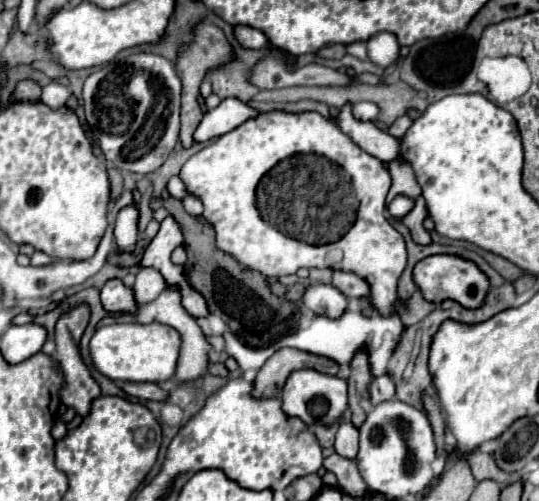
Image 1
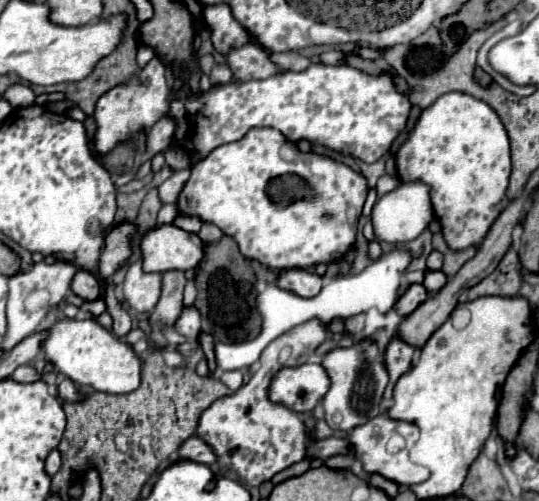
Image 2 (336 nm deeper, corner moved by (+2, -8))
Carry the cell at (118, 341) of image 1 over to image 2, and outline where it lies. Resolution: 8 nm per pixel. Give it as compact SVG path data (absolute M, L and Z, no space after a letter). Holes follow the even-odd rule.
M57 316L47 330L47 336L41 342L45 360L51 362L61 374L71 378L79 386L89 386L107 394L127 394L137 390L141 382L141 358L133 348L105 330L93 318L65 318Z

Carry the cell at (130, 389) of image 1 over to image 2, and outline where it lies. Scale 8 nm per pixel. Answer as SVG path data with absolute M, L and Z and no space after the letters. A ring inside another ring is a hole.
M65 378L65 380L61 380L61 382L59 382L57 392L59 392L59 396L61 396L65 402L75 402L75 400L79 400L79 398L81 398L79 390L73 386L73 382L71 382L69 378Z

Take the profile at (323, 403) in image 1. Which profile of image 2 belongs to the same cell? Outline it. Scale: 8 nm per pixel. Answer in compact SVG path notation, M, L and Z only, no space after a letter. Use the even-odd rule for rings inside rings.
M321 364L281 368L269 384L269 400L293 412L311 412L329 390L329 376Z

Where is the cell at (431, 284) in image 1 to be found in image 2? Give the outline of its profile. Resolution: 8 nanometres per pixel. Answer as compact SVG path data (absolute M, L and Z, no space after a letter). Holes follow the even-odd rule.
M411 284L409 290L395 302L393 310L395 310L399 316L407 316L407 314L411 314L421 302L425 302L427 296L429 296L429 294L427 294L427 290L425 290L423 284Z

